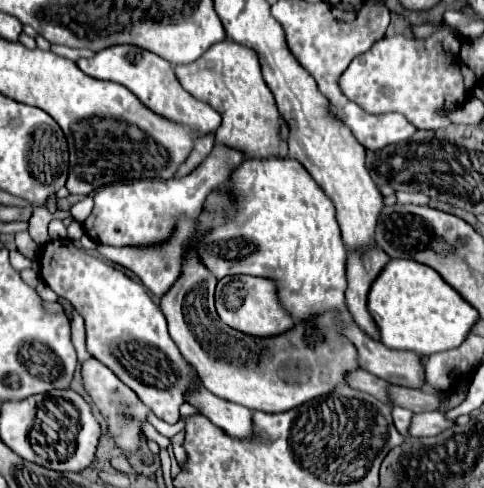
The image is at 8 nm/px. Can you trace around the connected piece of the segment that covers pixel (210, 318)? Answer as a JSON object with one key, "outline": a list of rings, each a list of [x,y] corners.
{"outline":[[[191,255],[183,265],[181,279],[161,299],[161,311],[167,317],[171,339],[183,357],[193,363],[203,387],[213,395],[251,411],[281,413],[313,397],[327,395],[339,385],[347,385],[349,373],[359,369],[357,349],[343,337],[337,311],[325,311],[307,321],[297,321],[297,325],[277,337],[249,337],[219,321],[213,301],[215,285],[217,279]]]}

